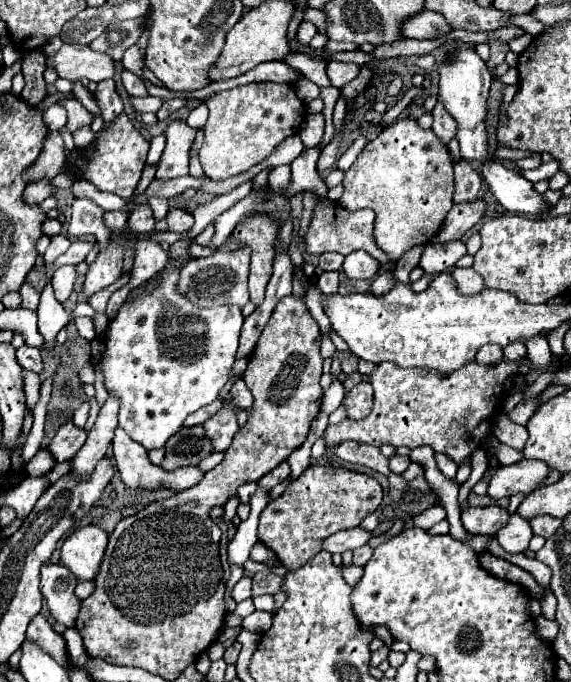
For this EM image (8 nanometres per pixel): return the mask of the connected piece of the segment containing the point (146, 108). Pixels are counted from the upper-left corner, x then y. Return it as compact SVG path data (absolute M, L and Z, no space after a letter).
M146 96L146 98L132 98L132 104L138 112L154 112L156 114L162 106L162 100L154 98L154 96Z

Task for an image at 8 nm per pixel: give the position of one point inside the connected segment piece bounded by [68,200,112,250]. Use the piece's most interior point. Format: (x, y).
(86, 217)

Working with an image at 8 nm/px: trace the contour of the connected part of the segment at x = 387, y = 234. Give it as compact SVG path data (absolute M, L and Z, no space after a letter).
M398 120L390 126L386 126L376 140L372 140L356 158L352 168L346 172L344 178L344 192L338 200L348 210L360 210L360 208L372 208L376 212L376 224L374 224L374 236L376 244L388 254L390 260L398 260L406 250L410 250L416 244L430 244L436 232L440 230L448 210L452 208L452 190L454 190L454 172L452 172L452 160L438 142L436 134L432 130L424 130L416 124L416 120Z

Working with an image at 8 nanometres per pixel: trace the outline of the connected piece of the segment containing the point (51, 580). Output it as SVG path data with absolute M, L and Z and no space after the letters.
M44 564L40 592L48 602L50 614L64 626L74 626L80 600L74 596L74 574L62 564Z

